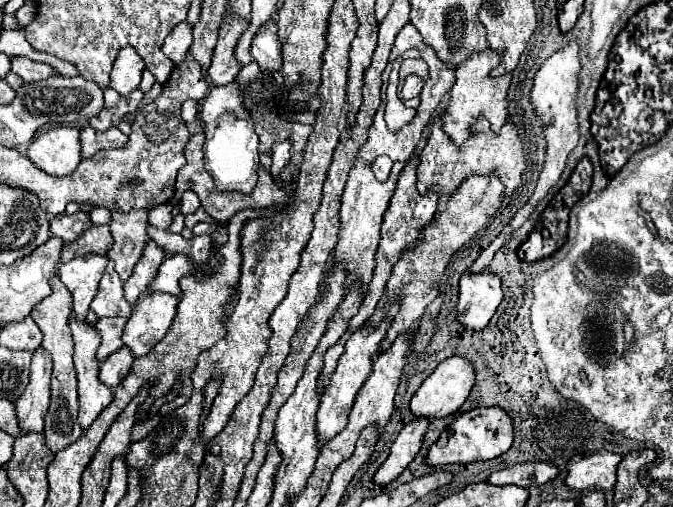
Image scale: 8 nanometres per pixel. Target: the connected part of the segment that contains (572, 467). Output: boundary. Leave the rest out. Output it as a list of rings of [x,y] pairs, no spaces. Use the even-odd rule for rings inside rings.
[[[599,451],[593,455],[575,455],[567,465],[565,485],[575,491],[611,491],[615,487],[615,471],[619,461],[621,455],[609,451]]]

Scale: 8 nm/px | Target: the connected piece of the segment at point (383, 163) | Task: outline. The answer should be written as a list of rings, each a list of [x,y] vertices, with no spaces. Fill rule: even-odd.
[[[379,157],[371,163],[371,169],[373,169],[373,173],[381,175],[381,181],[385,181],[389,177],[389,171],[391,171],[391,159],[389,157]]]

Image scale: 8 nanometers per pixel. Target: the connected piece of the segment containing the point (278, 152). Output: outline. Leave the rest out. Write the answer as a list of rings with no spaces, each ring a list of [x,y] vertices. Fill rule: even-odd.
[[[283,141],[283,143],[275,143],[273,145],[273,165],[271,165],[271,175],[277,179],[281,169],[289,163],[289,149],[291,149],[291,141]]]

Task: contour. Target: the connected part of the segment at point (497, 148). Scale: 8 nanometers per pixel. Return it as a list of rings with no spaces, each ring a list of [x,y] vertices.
[[[437,115],[435,125],[431,129],[431,137],[419,155],[417,189],[419,189],[419,193],[433,191],[433,193],[441,195],[441,191],[459,189],[463,179],[479,173],[479,175],[499,175],[505,185],[503,197],[509,197],[519,187],[523,169],[525,169],[525,155],[523,155],[523,145],[521,145],[521,139],[517,137],[515,125],[505,123],[501,133],[495,135],[495,133],[491,133],[489,123],[485,119],[479,119],[475,125],[475,135],[471,139],[467,139],[461,147],[455,147],[451,143],[451,139],[443,133],[441,117]]]

